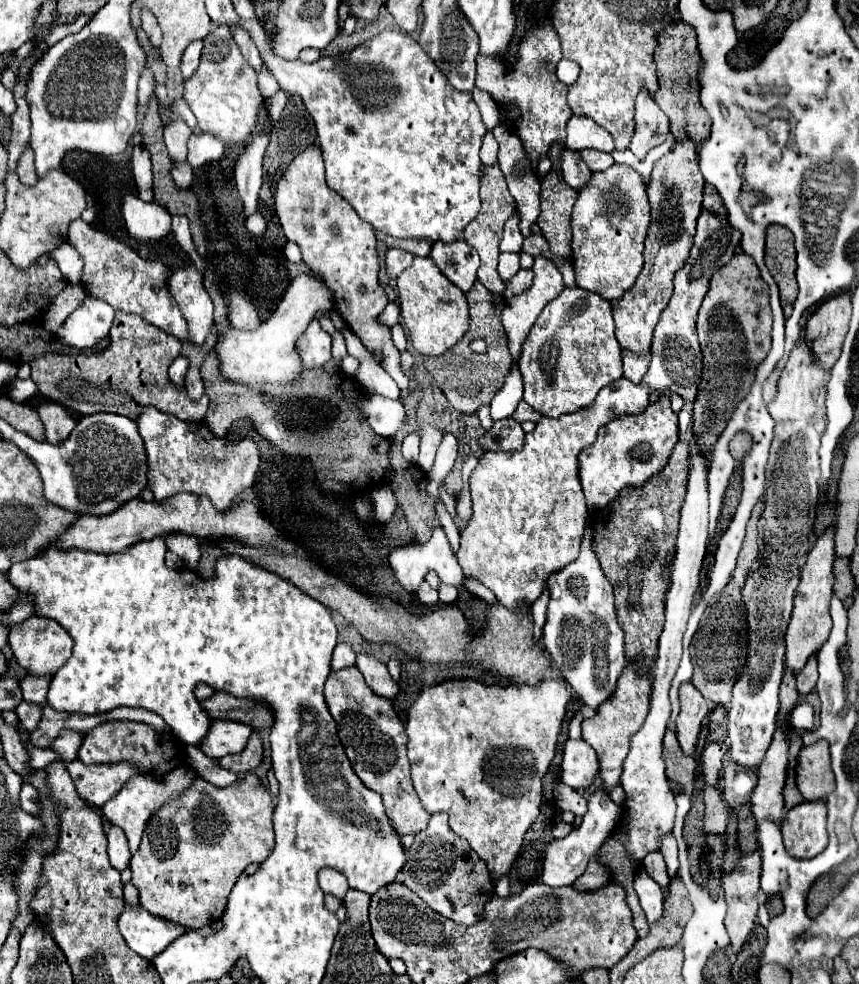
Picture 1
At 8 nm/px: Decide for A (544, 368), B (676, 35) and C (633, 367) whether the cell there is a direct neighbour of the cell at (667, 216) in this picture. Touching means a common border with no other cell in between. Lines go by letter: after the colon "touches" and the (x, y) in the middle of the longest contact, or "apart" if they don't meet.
A: touches (614, 326)
B: touches (689, 139)
C: touches (635, 352)

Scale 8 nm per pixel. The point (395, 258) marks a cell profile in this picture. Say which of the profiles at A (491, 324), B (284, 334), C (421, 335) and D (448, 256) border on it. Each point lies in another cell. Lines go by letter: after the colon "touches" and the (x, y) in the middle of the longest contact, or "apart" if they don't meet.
A: apart
B: apart
C: touches (405, 270)
D: apart

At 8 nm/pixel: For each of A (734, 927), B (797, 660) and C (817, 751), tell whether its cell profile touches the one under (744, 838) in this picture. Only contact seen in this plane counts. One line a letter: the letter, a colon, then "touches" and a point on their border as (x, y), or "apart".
A: touches (749, 853)
B: apart
C: apart

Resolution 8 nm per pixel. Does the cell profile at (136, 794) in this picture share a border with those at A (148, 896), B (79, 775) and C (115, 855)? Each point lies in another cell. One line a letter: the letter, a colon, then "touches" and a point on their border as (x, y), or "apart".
A: touches (157, 809)
B: touches (119, 790)
C: touches (125, 835)

